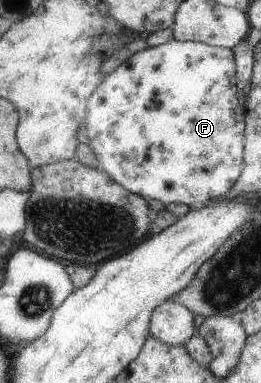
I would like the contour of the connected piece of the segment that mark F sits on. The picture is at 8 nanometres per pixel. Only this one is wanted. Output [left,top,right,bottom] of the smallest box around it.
[82,37,245,209]

